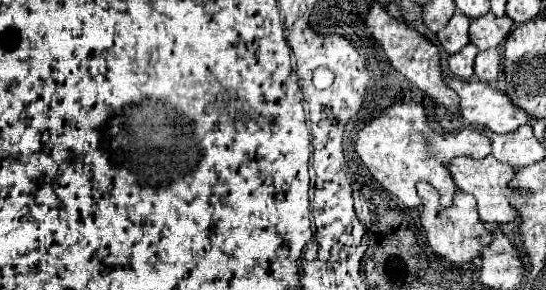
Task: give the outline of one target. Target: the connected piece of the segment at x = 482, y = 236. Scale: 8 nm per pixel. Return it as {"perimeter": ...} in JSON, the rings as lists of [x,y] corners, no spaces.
{"perimeter":[[[417,183],[417,195],[421,197],[421,225],[427,233],[427,243],[433,247],[433,251],[439,257],[455,263],[467,263],[469,259],[479,257],[481,249],[491,241],[491,231],[479,219],[475,199],[463,191],[455,191],[451,207],[443,207],[439,203],[439,193],[429,183]]]}

